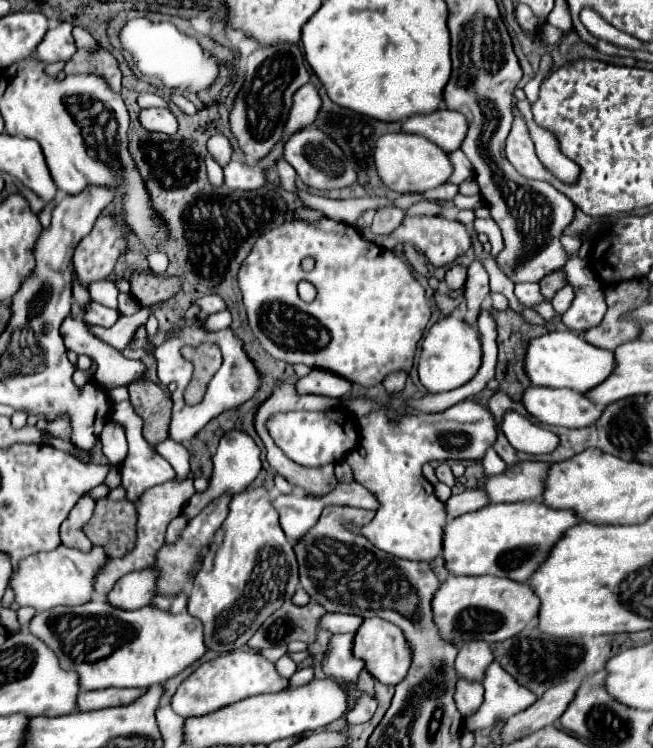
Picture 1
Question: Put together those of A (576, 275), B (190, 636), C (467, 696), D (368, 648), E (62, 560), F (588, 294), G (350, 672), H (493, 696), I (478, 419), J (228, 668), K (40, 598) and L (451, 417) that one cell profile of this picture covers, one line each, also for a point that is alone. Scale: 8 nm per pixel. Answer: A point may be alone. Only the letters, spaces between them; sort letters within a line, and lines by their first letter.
A F
B
C
D
E K
G
H
I L
J

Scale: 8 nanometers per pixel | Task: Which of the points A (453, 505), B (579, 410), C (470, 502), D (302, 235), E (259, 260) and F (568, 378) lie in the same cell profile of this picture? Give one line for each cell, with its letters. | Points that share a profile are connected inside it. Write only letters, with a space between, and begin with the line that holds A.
A C
B
D E
F

